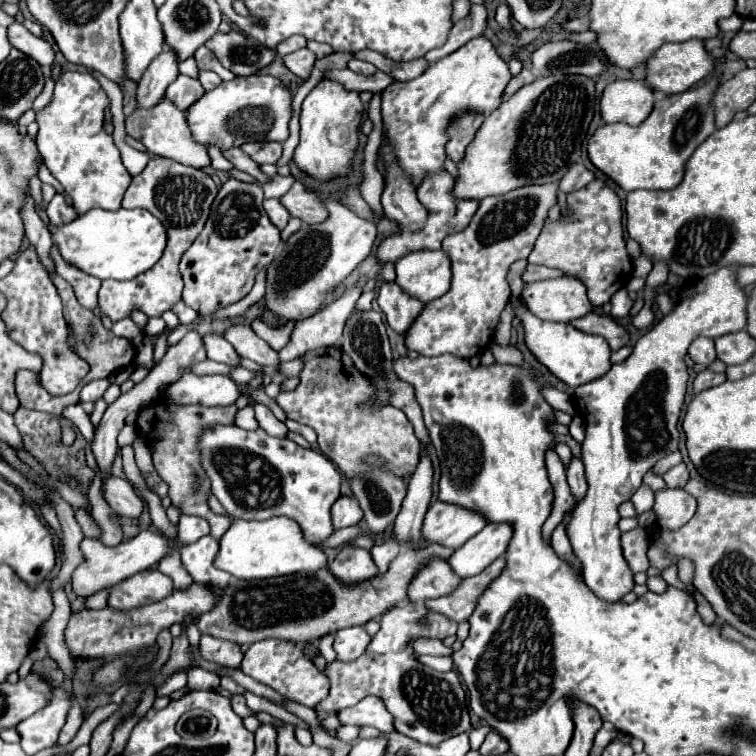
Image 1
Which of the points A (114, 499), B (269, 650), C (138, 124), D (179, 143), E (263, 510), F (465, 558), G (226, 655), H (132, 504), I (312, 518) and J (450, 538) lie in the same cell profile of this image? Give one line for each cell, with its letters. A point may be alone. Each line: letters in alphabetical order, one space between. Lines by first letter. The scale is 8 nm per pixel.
A H
B
C D
E I
F
G
J

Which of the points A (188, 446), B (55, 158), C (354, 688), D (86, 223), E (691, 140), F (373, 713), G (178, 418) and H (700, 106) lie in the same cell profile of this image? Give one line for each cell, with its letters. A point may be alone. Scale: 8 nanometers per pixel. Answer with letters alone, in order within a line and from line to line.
A G
B
C
D
E H
F

